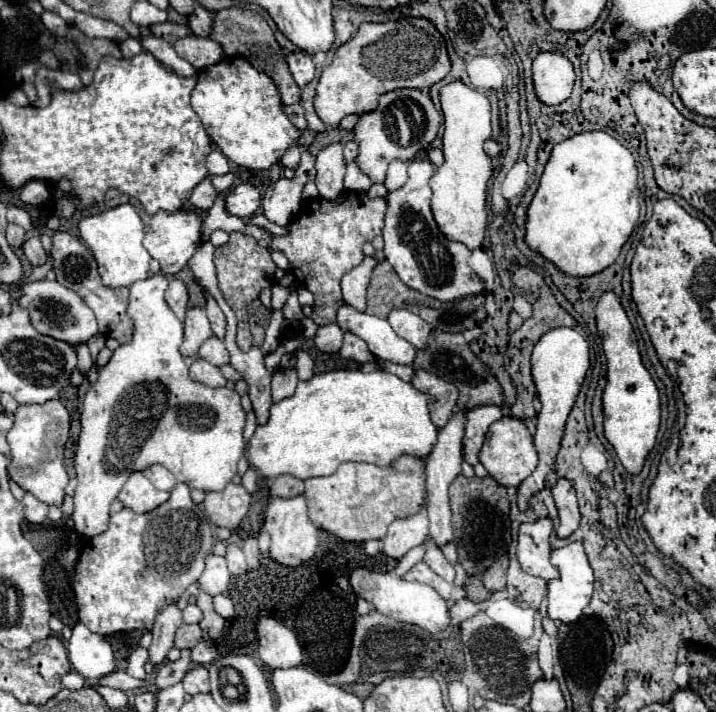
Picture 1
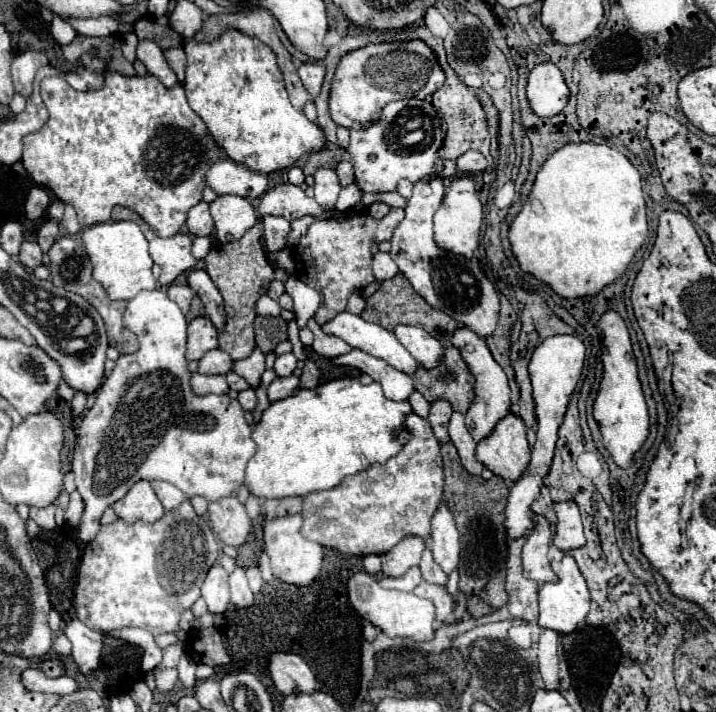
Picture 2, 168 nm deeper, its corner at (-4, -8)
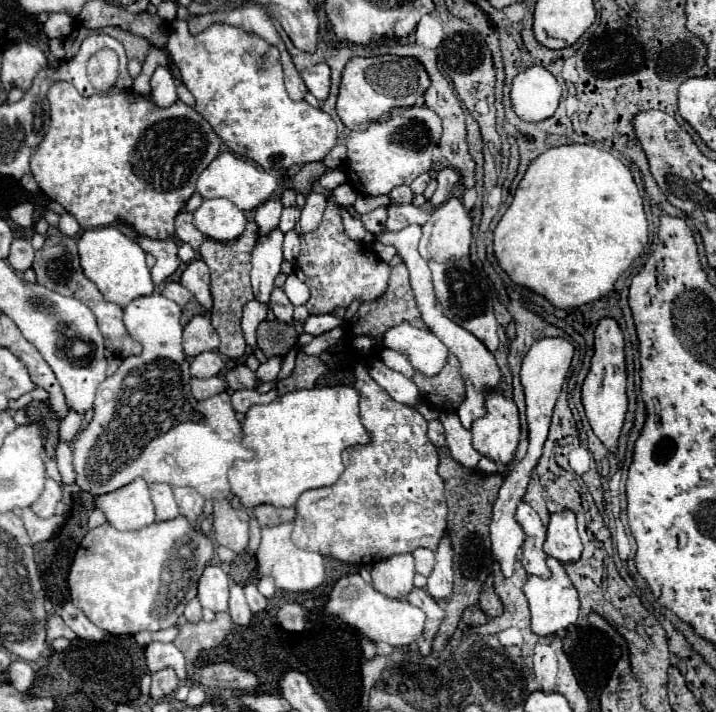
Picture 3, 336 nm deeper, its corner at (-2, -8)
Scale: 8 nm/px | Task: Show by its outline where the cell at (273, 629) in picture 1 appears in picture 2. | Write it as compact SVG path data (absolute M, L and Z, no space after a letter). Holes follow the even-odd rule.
M277 652L271 656L269 672L275 688L289 694L313 694L317 690L317 680L301 656Z

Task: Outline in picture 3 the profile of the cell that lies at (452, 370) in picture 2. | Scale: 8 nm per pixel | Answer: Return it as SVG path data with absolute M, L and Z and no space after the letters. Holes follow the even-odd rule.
M449 354L447 364L435 376L423 376L415 372L413 382L419 388L421 402L437 408L437 410L457 410L457 406L465 398L465 382L459 372L459 360Z

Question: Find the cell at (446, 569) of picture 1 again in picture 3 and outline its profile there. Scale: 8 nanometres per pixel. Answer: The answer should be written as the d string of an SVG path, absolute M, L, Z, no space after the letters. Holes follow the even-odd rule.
M417 548L413 552L413 558L415 558L415 566L417 566L417 572L423 574L423 576L429 576L433 572L433 564L435 564L435 554L429 550L429 548Z

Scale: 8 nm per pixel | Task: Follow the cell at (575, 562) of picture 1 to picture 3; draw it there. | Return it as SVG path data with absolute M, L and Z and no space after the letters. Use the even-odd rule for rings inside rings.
M547 558L547 566L551 570L551 578L543 580L543 578L537 578L537 576L529 576L529 580L523 588L525 596L529 600L529 608L531 608L531 628L539 636L549 636L557 630L573 626L577 622L579 606L581 606L579 594L577 594L573 582L569 580L563 564L555 558Z

